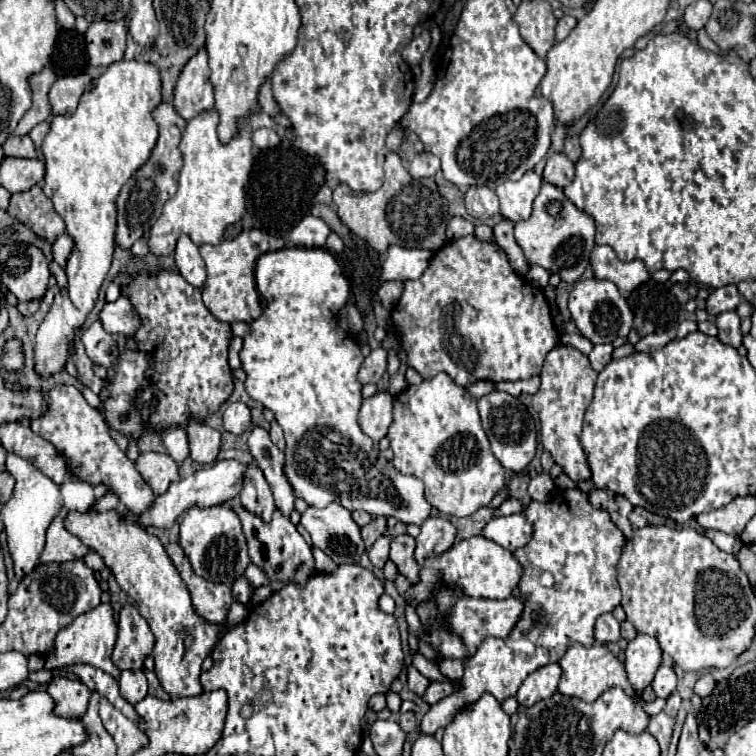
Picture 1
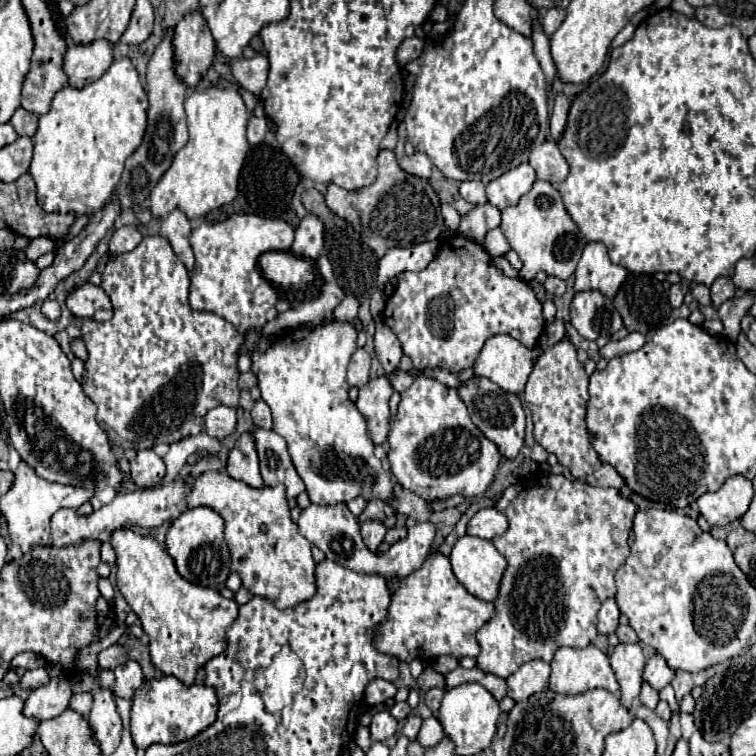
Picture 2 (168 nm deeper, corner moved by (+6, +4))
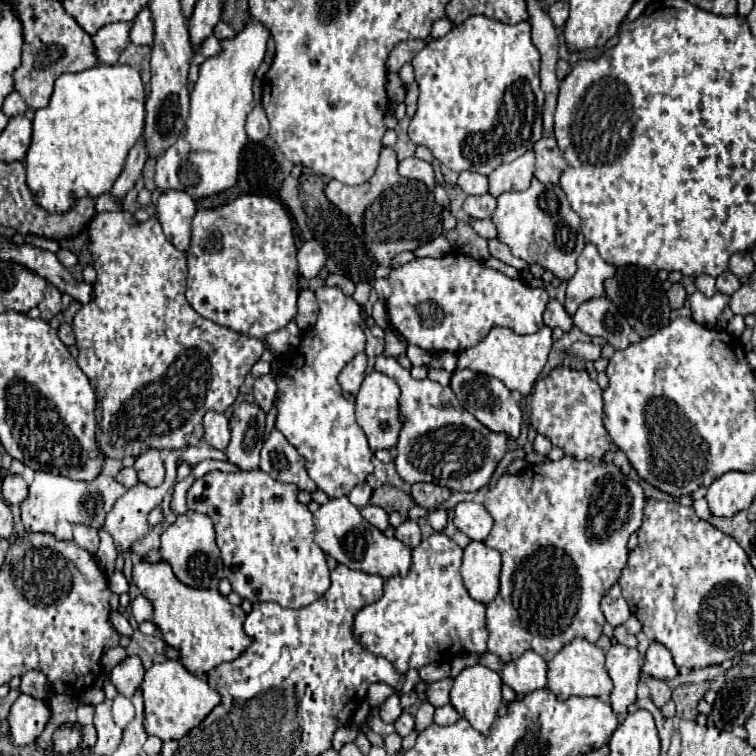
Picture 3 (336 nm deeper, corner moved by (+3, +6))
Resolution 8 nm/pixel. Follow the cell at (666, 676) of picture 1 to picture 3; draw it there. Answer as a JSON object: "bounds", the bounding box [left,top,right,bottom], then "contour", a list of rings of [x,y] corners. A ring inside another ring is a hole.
{"bounds":[642,643,678,679],"contour":[[[652,643],[644,655],[644,665],[642,665],[642,673],[656,677],[656,679],[674,679],[678,675],[678,669],[672,661],[672,653],[660,645],[660,643]]]}

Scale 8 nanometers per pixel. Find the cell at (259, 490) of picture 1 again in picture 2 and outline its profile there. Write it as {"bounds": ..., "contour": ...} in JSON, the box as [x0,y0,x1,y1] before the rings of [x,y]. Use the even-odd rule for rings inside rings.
{"bounds":[227,433,263,487],"contour":[[[243,433],[235,441],[227,457],[227,473],[233,479],[241,479],[251,487],[263,487],[253,433]]]}

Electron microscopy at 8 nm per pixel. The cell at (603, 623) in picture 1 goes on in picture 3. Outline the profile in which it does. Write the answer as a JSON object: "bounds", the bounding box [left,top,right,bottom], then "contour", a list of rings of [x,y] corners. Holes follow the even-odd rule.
{"bounds":[602,585,630,627],"contour":[[[614,585],[608,595],[602,599],[602,613],[606,617],[606,623],[610,623],[612,627],[618,627],[618,625],[624,625],[630,617],[630,611],[628,611],[628,605],[626,601],[622,599],[620,595],[620,587]]]}

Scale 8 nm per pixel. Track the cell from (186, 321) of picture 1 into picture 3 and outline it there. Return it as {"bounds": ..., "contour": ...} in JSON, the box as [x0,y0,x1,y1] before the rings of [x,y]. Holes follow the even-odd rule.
{"bounds":[74,211,264,459],"contour":[[[116,211],[116,213],[98,213],[92,223],[90,223],[90,251],[94,255],[94,269],[98,273],[96,283],[94,283],[94,299],[92,303],[86,303],[80,307],[80,311],[74,317],[74,333],[76,333],[76,347],[80,351],[78,355],[78,365],[84,371],[84,375],[88,377],[90,385],[94,387],[96,393],[96,441],[100,451],[106,457],[116,457],[116,459],[124,459],[128,455],[138,457],[140,453],[148,451],[148,449],[182,449],[188,447],[192,443],[198,441],[198,431],[202,437],[202,419],[206,411],[216,411],[216,413],[224,413],[228,407],[234,405],[236,397],[238,397],[238,389],[244,383],[246,375],[250,373],[252,365],[260,359],[260,355],[264,353],[264,343],[260,339],[236,333],[224,325],[212,323],[210,319],[204,319],[202,315],[196,315],[196,311],[192,311],[190,303],[184,297],[184,289],[186,289],[186,255],[182,251],[178,251],[164,235],[160,223],[156,217],[150,217],[144,223],[134,223],[130,213],[124,211]]]}

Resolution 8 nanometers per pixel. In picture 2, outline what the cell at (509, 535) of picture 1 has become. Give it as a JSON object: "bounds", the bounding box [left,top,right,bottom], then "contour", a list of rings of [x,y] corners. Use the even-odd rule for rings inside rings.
{"bounds":[467,507,507,539],"contour":[[[495,507],[479,509],[467,525],[467,535],[475,535],[481,539],[493,539],[507,531],[507,519]]]}

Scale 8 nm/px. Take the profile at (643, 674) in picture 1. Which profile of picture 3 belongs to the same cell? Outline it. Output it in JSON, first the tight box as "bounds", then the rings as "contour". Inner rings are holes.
{"bounds":[606,645,642,715],"contour":[[[612,645],[606,653],[606,669],[614,681],[614,691],[610,695],[610,705],[618,715],[624,715],[628,705],[636,701],[636,687],[642,669],[642,655],[638,649],[626,645]]]}

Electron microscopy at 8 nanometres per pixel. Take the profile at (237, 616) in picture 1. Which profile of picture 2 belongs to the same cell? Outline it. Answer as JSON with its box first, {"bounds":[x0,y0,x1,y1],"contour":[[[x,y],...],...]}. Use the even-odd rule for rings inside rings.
{"bounds":[111,529,237,685],"contour":[[[117,529],[111,537],[111,543],[117,551],[117,585],[131,609],[137,613],[137,617],[143,623],[143,631],[149,635],[149,647],[151,647],[151,659],[155,667],[159,667],[165,675],[175,675],[183,685],[193,685],[197,671],[215,655],[221,655],[225,651],[225,633],[229,625],[237,619],[237,603],[233,599],[225,599],[221,593],[199,587],[189,581],[185,581],[177,569],[169,553],[153,539],[137,535],[129,529]]]}

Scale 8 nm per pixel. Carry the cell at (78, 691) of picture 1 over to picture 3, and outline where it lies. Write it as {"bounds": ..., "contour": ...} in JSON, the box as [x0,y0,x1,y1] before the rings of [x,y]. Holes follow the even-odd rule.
{"bounds":[8,695,50,747],"contour":[[[20,695],[8,715],[10,723],[10,739],[16,747],[24,747],[36,737],[42,735],[46,723],[50,719],[50,707],[44,699],[36,699],[32,695]]]}

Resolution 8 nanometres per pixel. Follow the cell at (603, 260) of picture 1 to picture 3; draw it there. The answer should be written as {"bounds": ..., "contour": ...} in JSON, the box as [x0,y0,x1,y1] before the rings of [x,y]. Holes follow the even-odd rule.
{"bounds":[564,243,616,315],"contour":[[[588,243],[578,257],[578,271],[568,281],[566,287],[566,305],[564,305],[566,311],[574,315],[580,303],[592,297],[602,297],[604,281],[612,279],[614,275],[616,275],[616,267],[604,261],[597,248],[592,243]]]}

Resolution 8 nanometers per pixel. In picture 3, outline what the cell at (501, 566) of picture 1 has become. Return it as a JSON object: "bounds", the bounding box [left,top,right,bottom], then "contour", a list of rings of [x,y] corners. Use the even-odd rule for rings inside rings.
{"bounds":[460,541,500,605],"contour":[[[470,541],[463,550],[460,573],[470,597],[486,605],[498,593],[500,553],[482,541]]]}

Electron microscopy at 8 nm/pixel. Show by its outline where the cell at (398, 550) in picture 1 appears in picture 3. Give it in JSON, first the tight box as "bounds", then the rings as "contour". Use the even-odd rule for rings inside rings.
{"bounds":[396,519,420,547],"contour":[[[406,519],[398,529],[396,529],[396,537],[402,541],[402,543],[406,543],[408,547],[418,547],[420,545],[420,527],[418,527],[418,523],[416,521],[412,521],[412,519]]]}

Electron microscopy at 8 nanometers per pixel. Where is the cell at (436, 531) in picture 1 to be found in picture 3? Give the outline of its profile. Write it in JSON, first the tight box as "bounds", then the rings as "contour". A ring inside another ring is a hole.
{"bounds":[314,497,412,579],"contour":[[[348,497],[332,499],[326,505],[320,505],[320,509],[314,513],[314,523],[316,523],[316,535],[314,535],[316,545],[324,553],[332,555],[338,563],[356,571],[380,575],[384,579],[394,575],[406,575],[410,571],[412,549],[406,547],[396,537],[388,539],[384,537],[384,533],[376,531],[376,527],[372,527],[360,515],[360,511],[348,501]]]}

